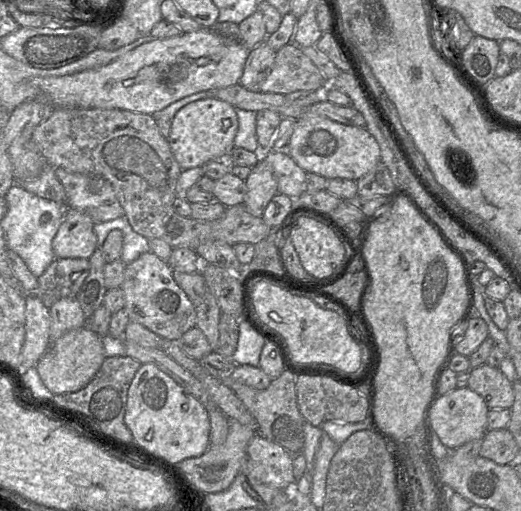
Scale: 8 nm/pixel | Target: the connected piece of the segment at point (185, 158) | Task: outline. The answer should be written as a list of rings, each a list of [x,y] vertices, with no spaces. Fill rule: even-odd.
[[[216,97],[191,102],[173,117],[167,138],[172,154],[182,170],[204,166],[211,160],[226,160],[234,148],[238,130],[236,108]]]

